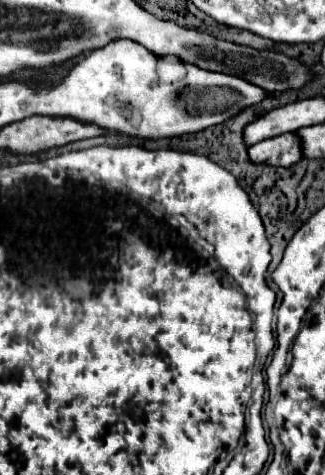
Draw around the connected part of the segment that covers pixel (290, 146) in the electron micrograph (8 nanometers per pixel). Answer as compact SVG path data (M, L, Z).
M281 134L249 146L249 158L271 166L291 166L303 158L301 140L297 134Z

